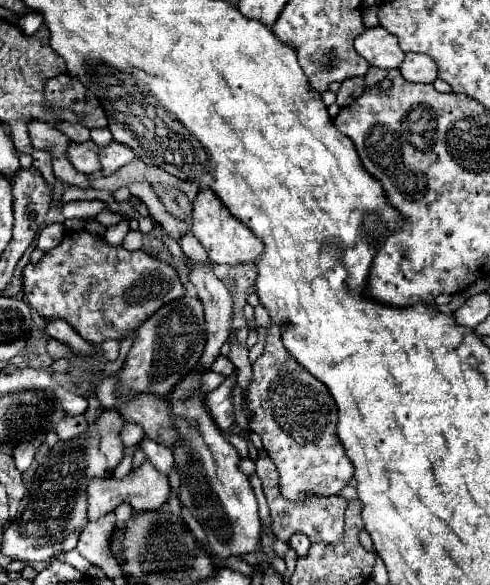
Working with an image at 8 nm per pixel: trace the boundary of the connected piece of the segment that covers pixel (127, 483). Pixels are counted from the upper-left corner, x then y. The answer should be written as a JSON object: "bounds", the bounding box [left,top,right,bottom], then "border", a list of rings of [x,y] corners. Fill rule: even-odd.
{"bounds":[87,460,169,520],"border":[[[147,460],[141,464],[141,468],[137,468],[135,472],[131,472],[129,476],[115,480],[115,478],[91,478],[91,482],[87,484],[87,518],[89,520],[99,520],[101,516],[113,512],[121,502],[129,502],[135,510],[155,510],[159,508],[163,502],[167,502],[169,496],[169,480],[167,476],[159,474],[153,464]]]}

